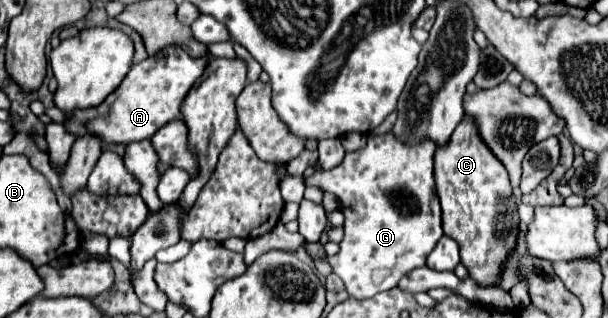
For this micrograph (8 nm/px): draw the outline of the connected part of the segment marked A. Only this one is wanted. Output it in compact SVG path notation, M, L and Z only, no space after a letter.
M167 46L157 56L149 56L139 64L133 64L127 78L119 84L119 90L91 110L75 110L69 114L65 128L77 136L87 132L103 138L105 144L129 144L151 138L161 126L181 116L181 102L189 94L191 86L203 76L209 54L203 58L191 58L181 46Z

